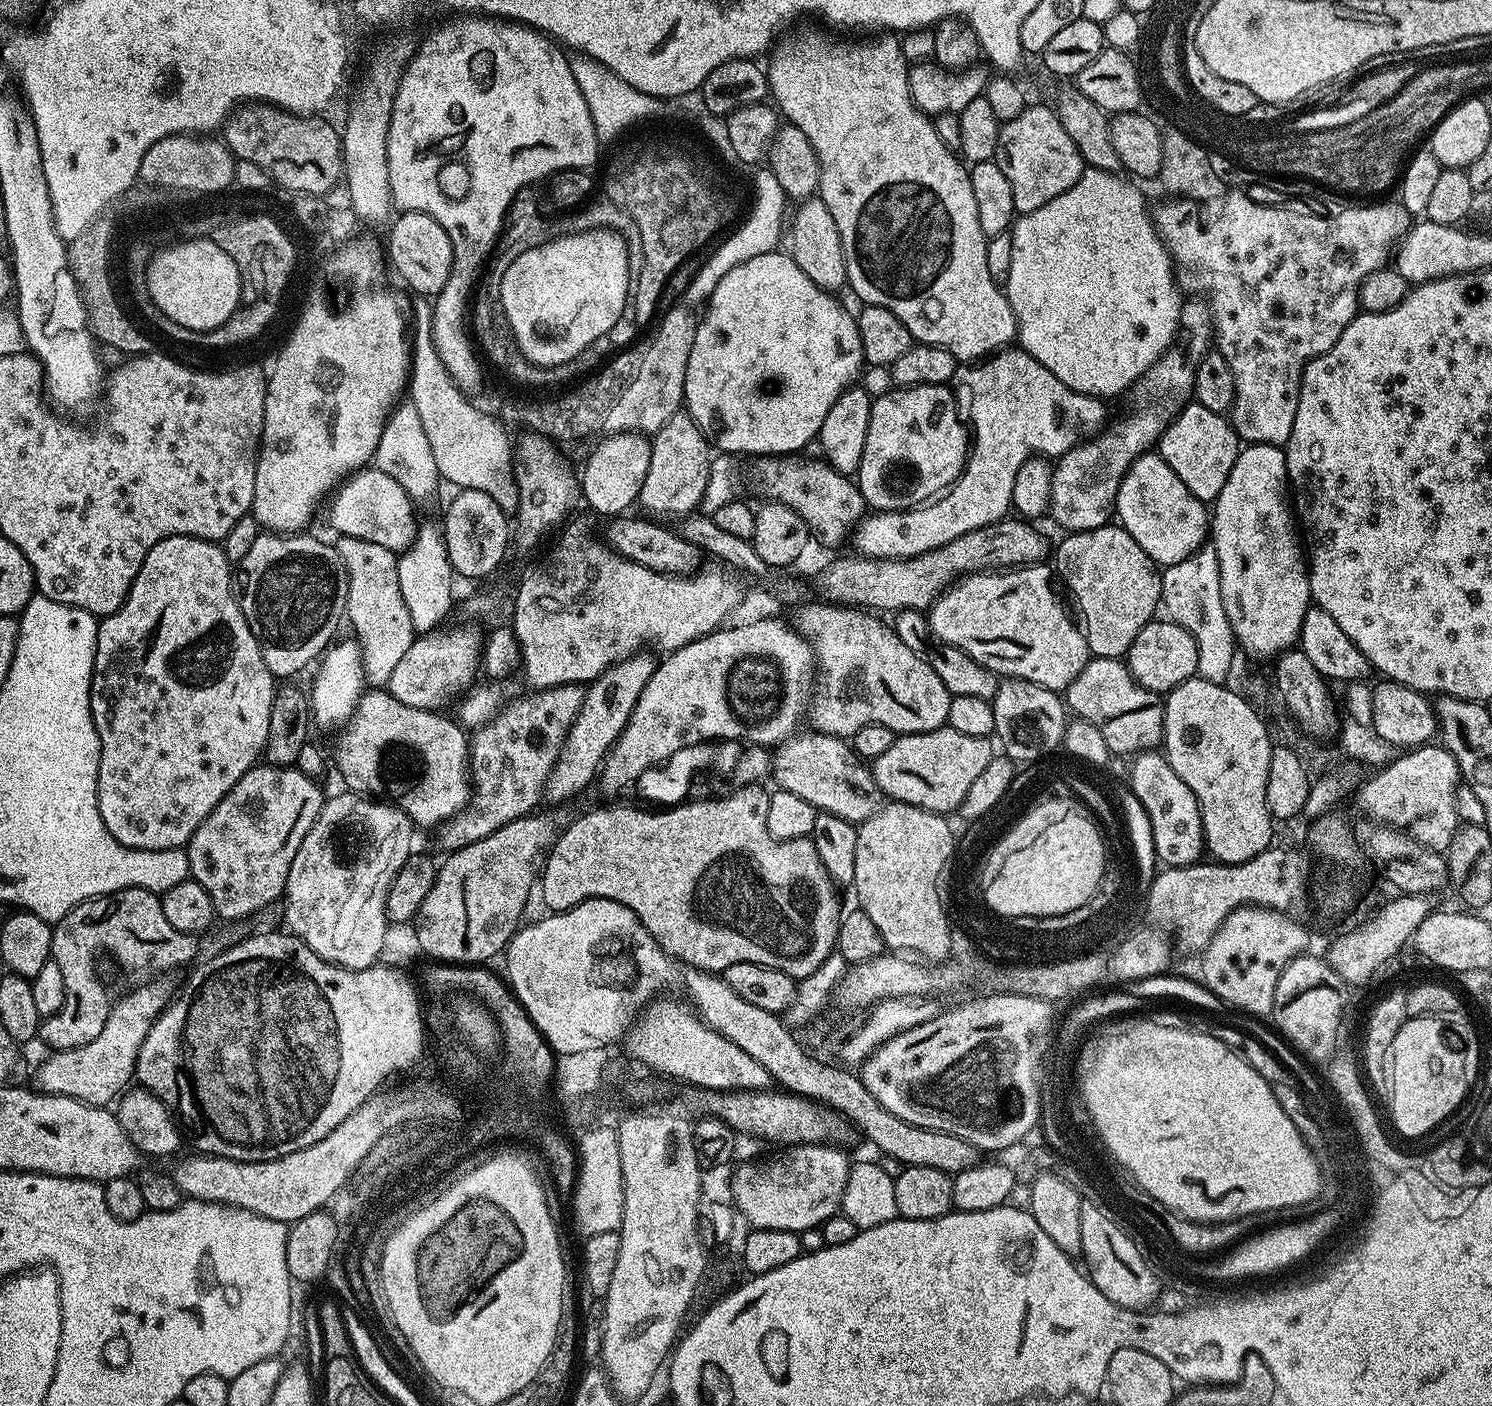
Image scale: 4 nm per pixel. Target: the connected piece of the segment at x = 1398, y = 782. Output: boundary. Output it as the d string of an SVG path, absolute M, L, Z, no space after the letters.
M1429 742L1398 755L1392 764L1381 767L1375 774L1377 776L1365 779L1359 789L1361 806L1370 815L1381 816L1384 822L1412 820L1406 828L1417 843L1435 852L1447 853L1458 827L1455 795L1462 778L1449 752Z

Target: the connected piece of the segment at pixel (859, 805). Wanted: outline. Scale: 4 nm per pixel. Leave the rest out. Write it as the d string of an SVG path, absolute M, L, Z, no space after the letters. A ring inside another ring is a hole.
M815 730L807 731L793 734L775 745L776 753L773 751L770 756L770 776L776 779L775 787L779 791L806 798L806 802L810 802L819 811L830 812L843 820L859 825L860 821L870 818L878 807L876 779L872 777L869 765L861 760L841 737L827 736Z

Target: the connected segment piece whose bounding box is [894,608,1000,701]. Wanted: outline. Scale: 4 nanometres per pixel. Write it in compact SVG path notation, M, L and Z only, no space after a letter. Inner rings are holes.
M905 608L895 613L894 619L896 619L894 627L898 638L902 638L902 642L906 642L910 650L914 650L914 654L921 656L931 666L934 674L942 678L942 686L946 686L948 692L951 692L953 696L970 696L992 701L1000 680L978 662L974 662L970 654L966 654L954 644L947 644L933 630L931 619L923 611Z

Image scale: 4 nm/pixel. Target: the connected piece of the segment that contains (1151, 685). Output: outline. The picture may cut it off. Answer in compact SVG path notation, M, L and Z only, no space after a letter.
M1153 618L1134 638L1126 657L1128 671L1143 688L1157 694L1167 694L1182 682L1197 675L1198 646L1196 640L1182 626L1167 618Z

